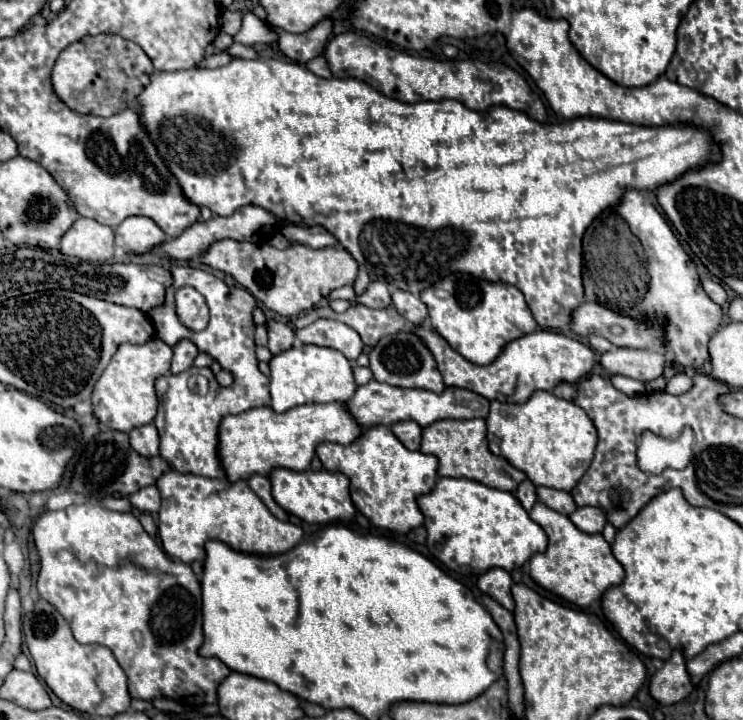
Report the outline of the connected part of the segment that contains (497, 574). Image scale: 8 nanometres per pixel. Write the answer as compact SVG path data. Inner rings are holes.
M489 569L477 581L477 587L483 593L497 599L509 611L513 611L513 607L515 607L515 601L511 595L511 585L513 585L511 573L507 573L505 569Z

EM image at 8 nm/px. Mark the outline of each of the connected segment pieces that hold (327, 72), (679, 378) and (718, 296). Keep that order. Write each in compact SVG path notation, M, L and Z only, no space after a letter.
M321 55L321 57L315 57L313 61L309 61L307 65L305 65L309 71L313 71L313 73L317 73L319 77L325 77L325 79L329 79L331 77L331 69L329 69L329 65L327 65L327 59Z
M677 373L669 379L665 391L671 395L681 395L681 393L687 393L691 387L693 387L693 379L687 373Z
M703 279L701 281L701 285L703 285L703 289L705 289L705 293L709 295L709 299L713 299L717 305L727 305L727 293L725 293L725 289L723 289L723 285L719 283L719 281L713 281L713 279Z

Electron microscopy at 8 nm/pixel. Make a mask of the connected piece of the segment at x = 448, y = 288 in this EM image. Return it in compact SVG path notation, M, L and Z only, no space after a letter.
M447 275L421 291L433 329L467 361L489 365L513 339L537 331L537 323L523 293L507 283L491 283L473 275Z

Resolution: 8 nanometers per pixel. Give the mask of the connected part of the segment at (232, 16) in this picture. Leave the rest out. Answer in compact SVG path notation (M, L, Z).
M225 9L221 13L221 17L219 17L221 29L225 33L229 33L229 35L235 35L239 31L239 27L241 27L241 17L243 17L241 11L229 11L229 9Z

